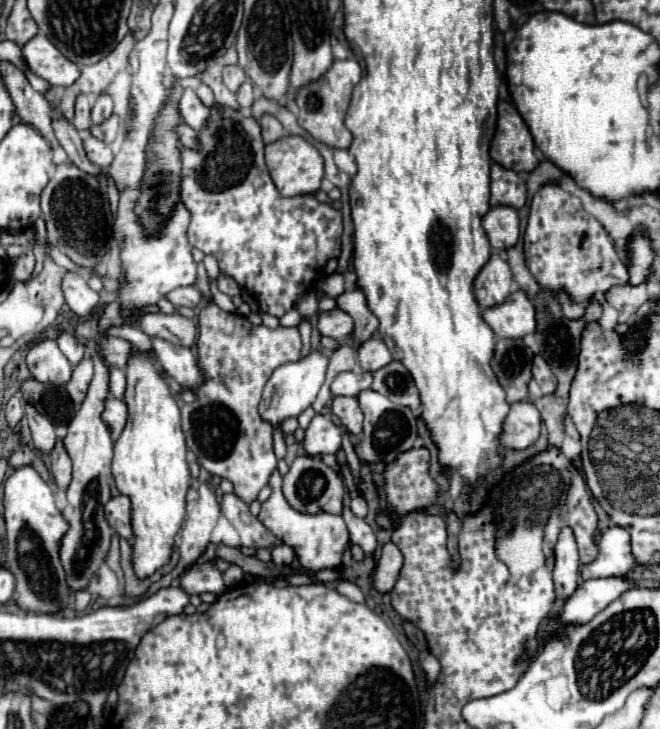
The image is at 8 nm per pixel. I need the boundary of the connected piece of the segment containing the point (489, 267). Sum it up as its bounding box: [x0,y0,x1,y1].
[475,253,513,309]

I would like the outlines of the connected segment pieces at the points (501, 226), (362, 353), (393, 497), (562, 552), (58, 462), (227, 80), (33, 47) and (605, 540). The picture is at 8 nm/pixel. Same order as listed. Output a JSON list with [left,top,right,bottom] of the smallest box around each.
[[483,207,519,249],[357,339,393,373],[385,449,437,513],[553,527,579,597],[51,441,71,491],[223,65,247,91],[23,33,81,87],[581,525,637,579]]

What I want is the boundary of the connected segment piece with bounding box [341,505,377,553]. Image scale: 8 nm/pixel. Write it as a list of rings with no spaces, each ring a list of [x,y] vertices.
[[[349,505],[343,507],[343,513],[341,513],[341,515],[343,515],[345,523],[347,523],[351,543],[353,543],[353,545],[359,545],[365,553],[373,553],[373,551],[377,549],[377,537],[375,537],[375,533],[373,533],[371,525],[369,525],[365,519],[353,515],[353,511],[349,509]]]

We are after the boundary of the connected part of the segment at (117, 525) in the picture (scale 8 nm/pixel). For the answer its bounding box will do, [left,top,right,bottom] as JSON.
[105,495,133,541]

